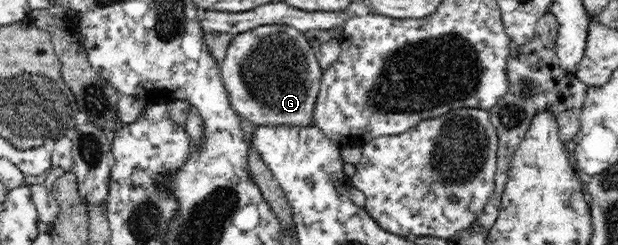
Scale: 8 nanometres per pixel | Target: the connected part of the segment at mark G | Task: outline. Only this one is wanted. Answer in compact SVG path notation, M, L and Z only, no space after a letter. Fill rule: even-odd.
M263 25L246 33L235 34L220 69L229 101L240 116L240 121L247 120L254 126L311 126L313 109L320 90L320 80L324 73L315 52L304 33L291 26Z

